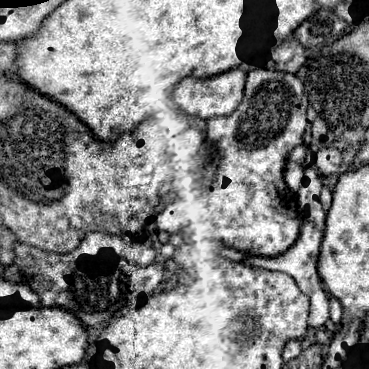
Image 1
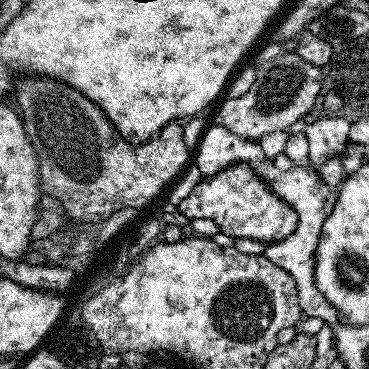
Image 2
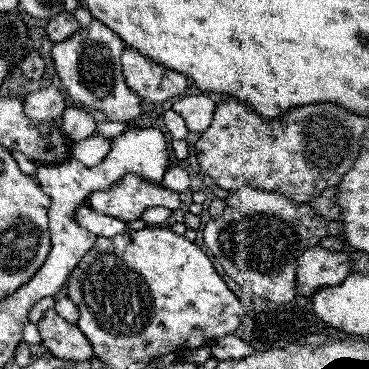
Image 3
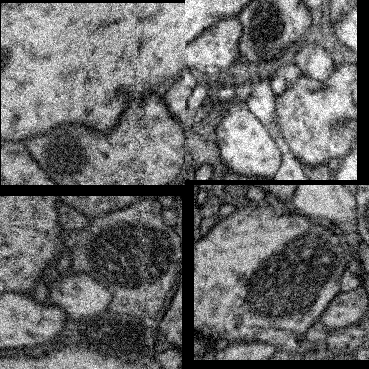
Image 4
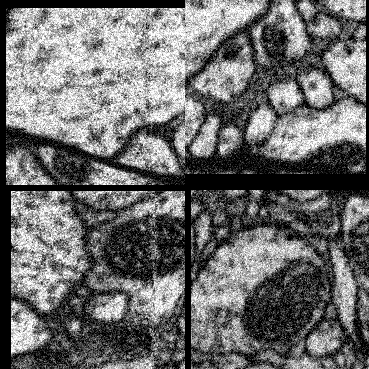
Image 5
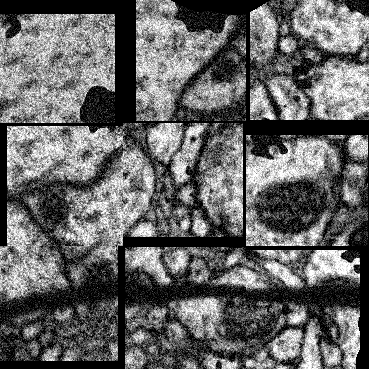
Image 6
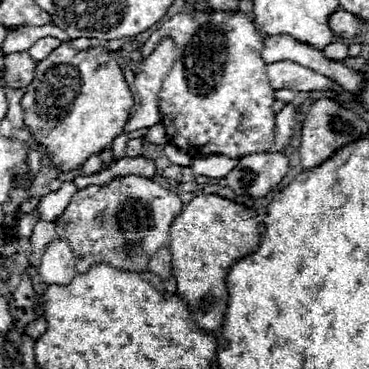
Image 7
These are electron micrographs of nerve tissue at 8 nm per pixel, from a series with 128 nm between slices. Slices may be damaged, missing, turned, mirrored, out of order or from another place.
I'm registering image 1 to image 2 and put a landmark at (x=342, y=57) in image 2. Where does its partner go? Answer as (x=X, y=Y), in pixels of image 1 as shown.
(x=324, y=57)

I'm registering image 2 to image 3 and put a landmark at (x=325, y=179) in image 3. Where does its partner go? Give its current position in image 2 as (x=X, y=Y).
(x=79, y=194)

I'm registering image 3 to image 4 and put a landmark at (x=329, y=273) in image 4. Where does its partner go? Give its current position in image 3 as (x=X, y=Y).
(x=82, y=295)

